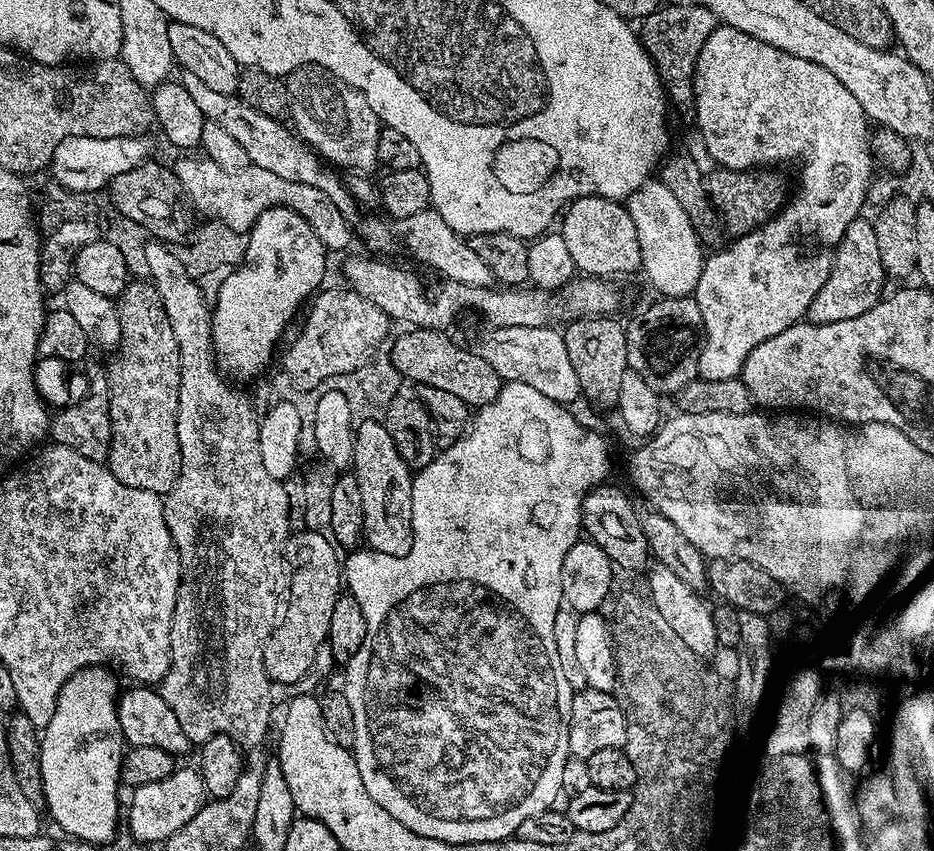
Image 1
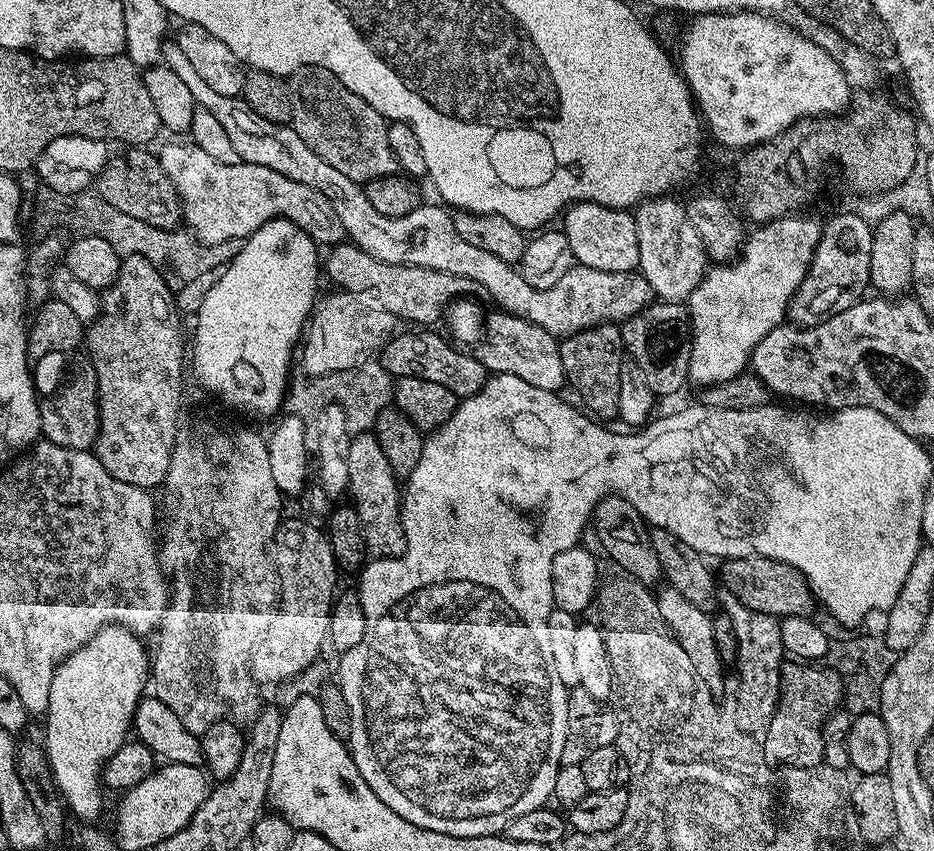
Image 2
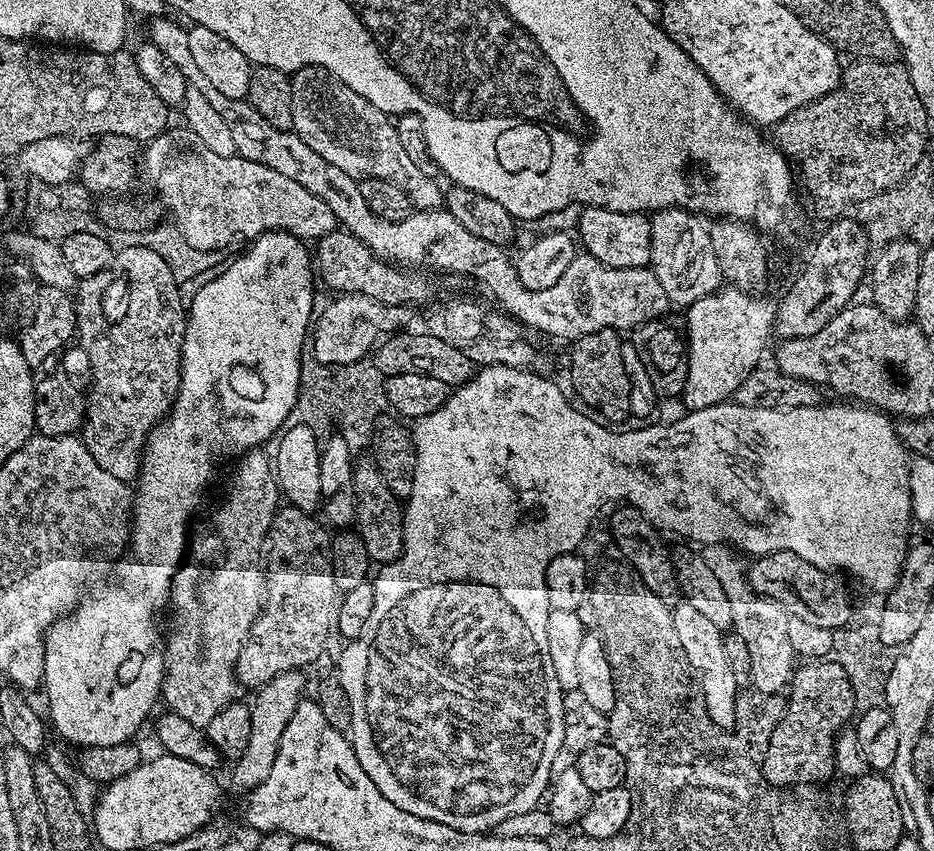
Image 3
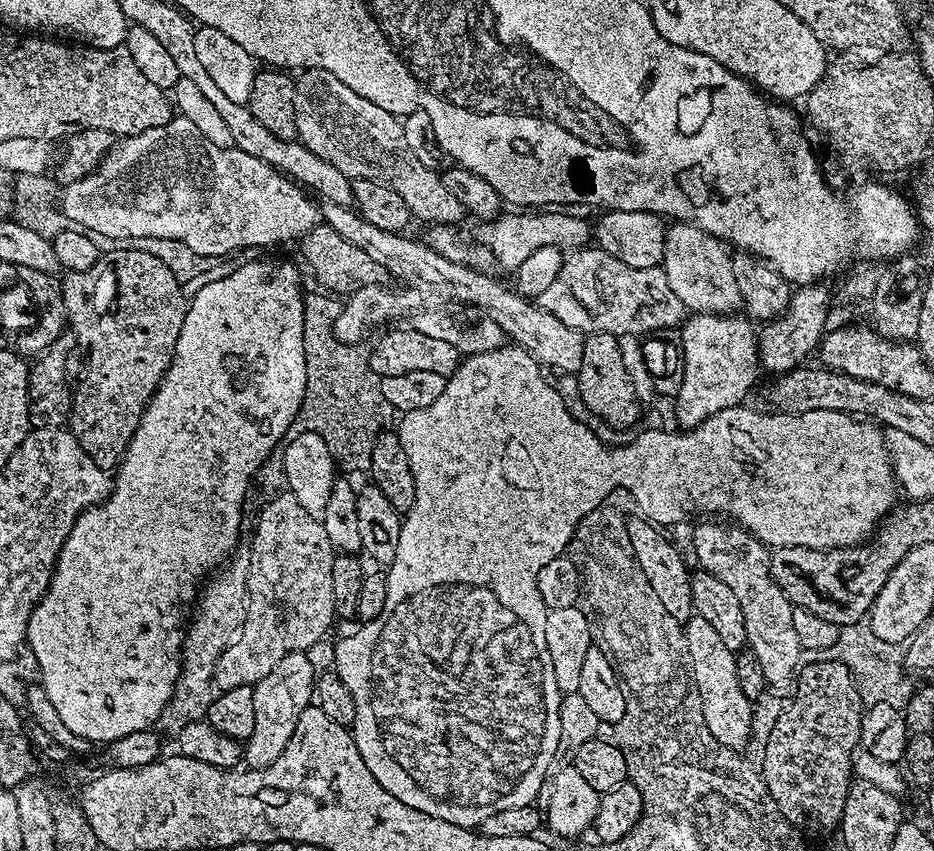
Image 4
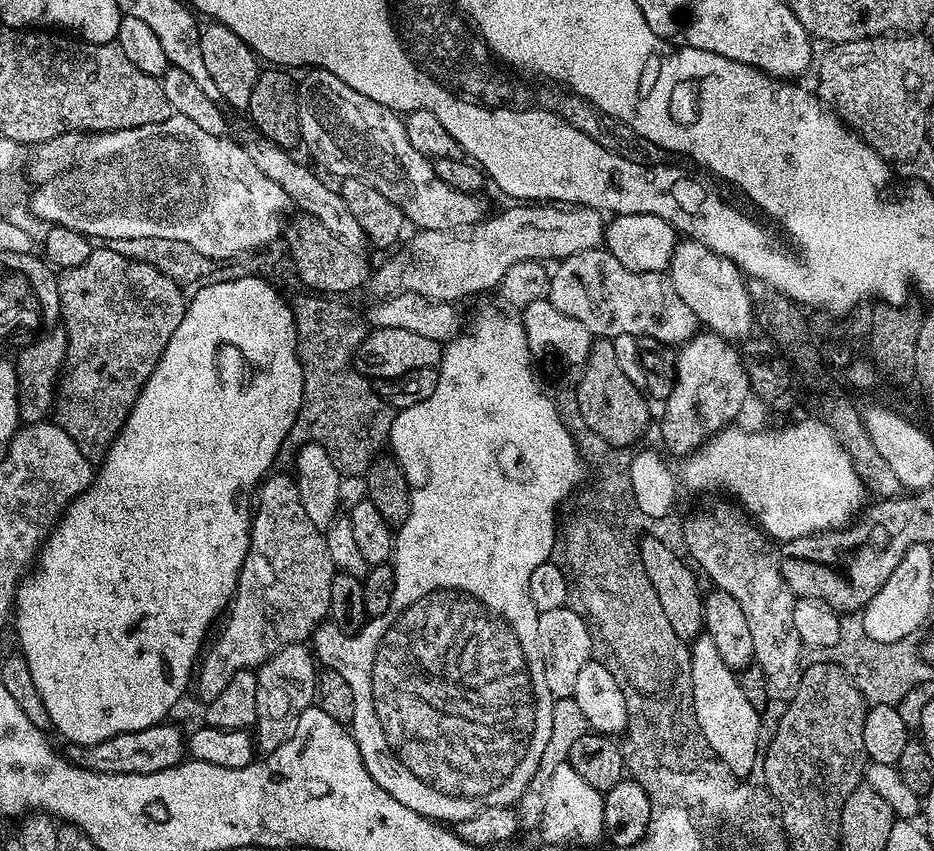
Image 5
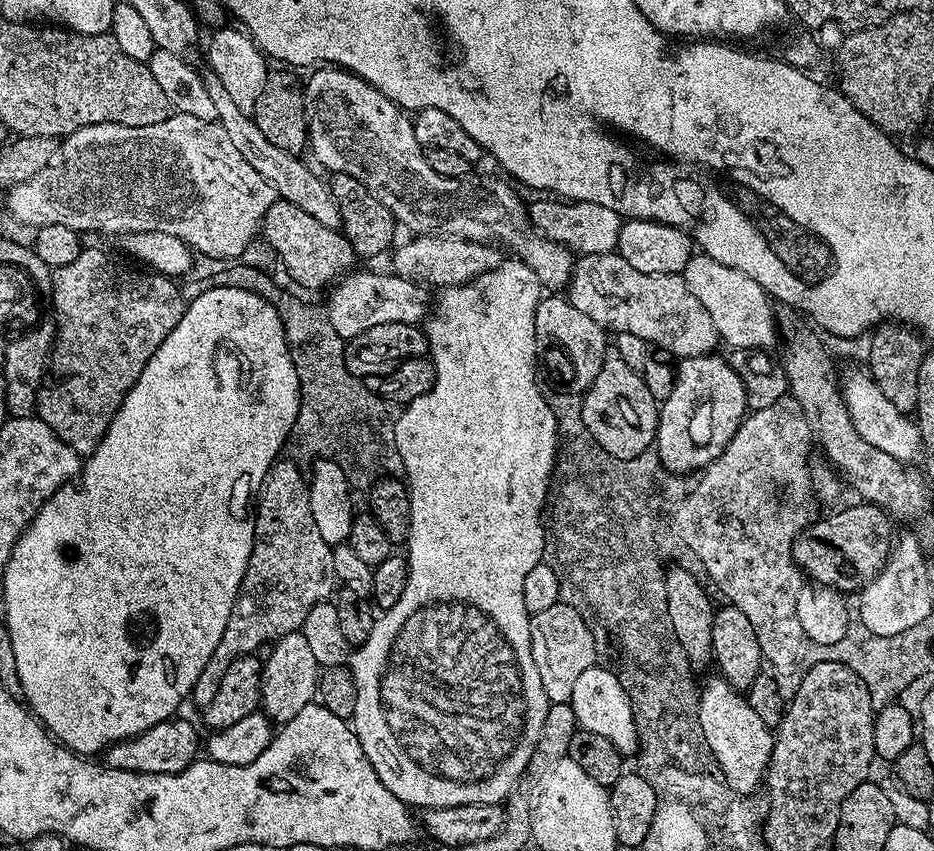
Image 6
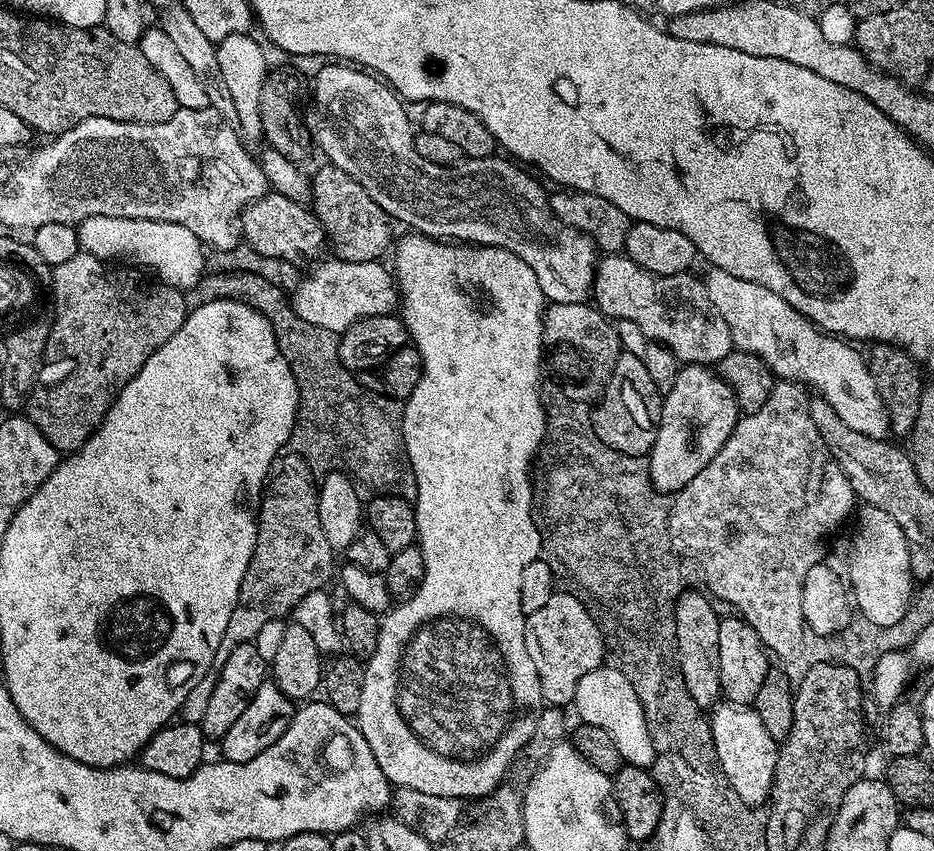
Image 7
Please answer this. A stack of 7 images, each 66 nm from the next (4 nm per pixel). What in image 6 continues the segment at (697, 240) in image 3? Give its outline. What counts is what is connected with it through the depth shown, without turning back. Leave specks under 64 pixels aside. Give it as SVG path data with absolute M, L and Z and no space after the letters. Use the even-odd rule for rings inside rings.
M703 254L693 255L689 264L685 266L682 273L686 286L690 286L706 306L706 312L714 321L721 341L729 349L733 348L763 348L765 350L775 349L778 344L778 327L776 325L776 308L768 291L754 278L742 274L742 270L734 270L730 266L722 266L722 262L714 262L714 258Z

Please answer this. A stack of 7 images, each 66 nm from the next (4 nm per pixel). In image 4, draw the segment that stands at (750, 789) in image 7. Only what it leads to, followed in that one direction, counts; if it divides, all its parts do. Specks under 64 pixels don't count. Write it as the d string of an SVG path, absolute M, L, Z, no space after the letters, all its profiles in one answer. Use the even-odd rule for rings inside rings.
M693 614L688 617L683 629L686 646L690 650L692 677L696 683L698 694L702 698L702 714L706 718L706 726L710 730L710 734L714 738L718 738L718 742L722 746L744 750L748 744L748 739L752 736L752 708L754 708L754 704L742 692L738 684L738 674L735 673L737 653L731 652L723 644L722 637L715 632L714 626L710 626L710 622L706 622L706 618Z

